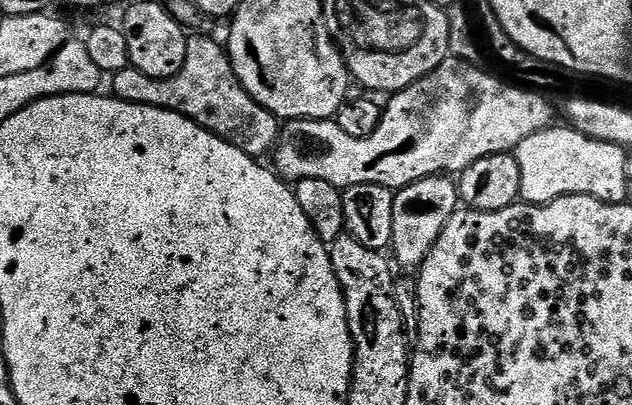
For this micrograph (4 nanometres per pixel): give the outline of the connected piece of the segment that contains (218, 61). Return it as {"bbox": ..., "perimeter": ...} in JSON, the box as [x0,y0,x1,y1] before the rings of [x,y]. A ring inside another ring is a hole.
{"bbox":[112,37,281,159],"perimeter":[[[189,37],[187,59],[175,75],[167,79],[155,79],[143,75],[135,68],[112,74],[112,96],[120,101],[159,107],[191,119],[199,127],[211,131],[219,139],[239,147],[248,157],[258,159],[272,154],[277,137],[281,134],[279,119],[267,111],[239,83],[233,70],[226,46],[213,37]]]}

